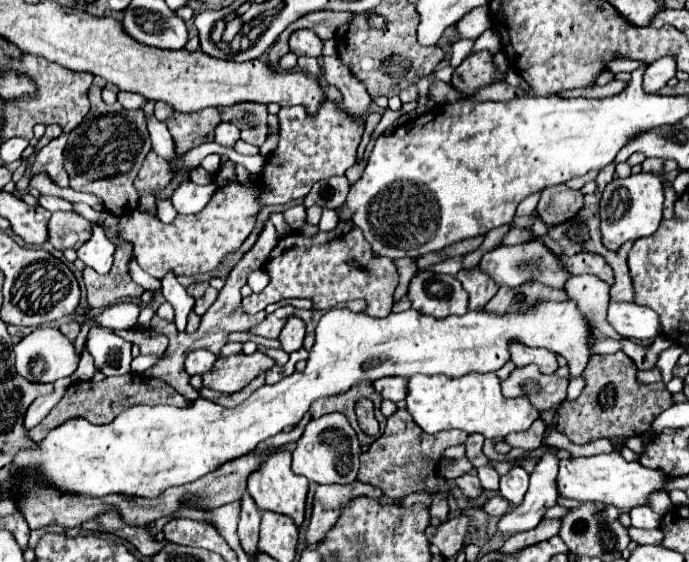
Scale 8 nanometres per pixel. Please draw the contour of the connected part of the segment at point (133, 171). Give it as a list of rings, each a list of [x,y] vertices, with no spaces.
[[[91,86],[89,90],[91,110],[85,120],[69,132],[65,148],[65,170],[71,180],[71,188],[79,192],[89,192],[101,198],[107,212],[113,216],[129,214],[137,208],[137,194],[133,180],[151,150],[151,140],[147,134],[147,120],[143,110],[125,110],[123,106],[107,106],[101,98],[101,88]]]

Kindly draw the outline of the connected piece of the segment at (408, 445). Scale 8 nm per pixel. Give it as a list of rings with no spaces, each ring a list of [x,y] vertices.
[[[405,408],[395,410],[387,418],[385,432],[369,446],[367,452],[361,454],[361,468],[357,474],[359,482],[373,484],[383,490],[389,498],[403,498],[413,492],[429,492],[433,496],[433,516],[445,522],[449,518],[447,498],[451,494],[451,486],[447,478],[439,474],[439,462],[443,458],[443,450],[455,444],[463,444],[467,440],[467,432],[463,430],[443,430],[439,434],[423,434],[415,420]]]

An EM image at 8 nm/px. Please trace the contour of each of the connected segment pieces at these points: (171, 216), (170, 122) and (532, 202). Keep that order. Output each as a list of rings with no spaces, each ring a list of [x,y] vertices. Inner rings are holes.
[[[159,200],[157,202],[157,218],[161,220],[161,222],[173,222],[175,220],[175,216],[177,216],[177,210],[171,206],[171,202],[167,202],[167,200]]]
[[[155,102],[155,118],[167,124],[179,150],[189,150],[189,146],[207,142],[213,136],[215,126],[222,121],[216,107],[183,113],[171,110],[171,106],[167,106],[165,102]]]
[[[531,194],[529,198],[525,198],[525,200],[519,204],[519,208],[517,208],[517,216],[527,216],[527,214],[531,214],[531,212],[537,208],[539,198],[541,198],[541,194]]]

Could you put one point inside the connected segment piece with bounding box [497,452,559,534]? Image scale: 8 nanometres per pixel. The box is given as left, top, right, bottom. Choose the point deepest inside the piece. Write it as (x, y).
(542, 494)

